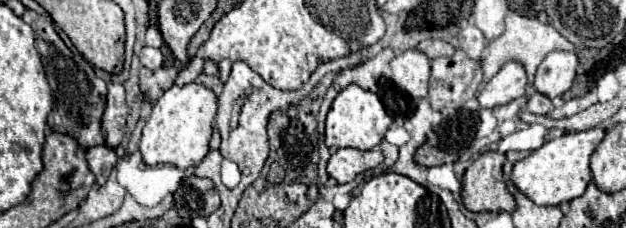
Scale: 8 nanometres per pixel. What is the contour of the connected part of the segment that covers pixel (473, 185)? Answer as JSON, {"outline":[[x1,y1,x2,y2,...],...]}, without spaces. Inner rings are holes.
{"outline":[[484,152,464,172,462,200,468,210,472,210,472,212,514,212,516,210,516,200,508,192,506,182,504,182,504,174,502,174,504,162,506,162,506,156,502,152]]}

